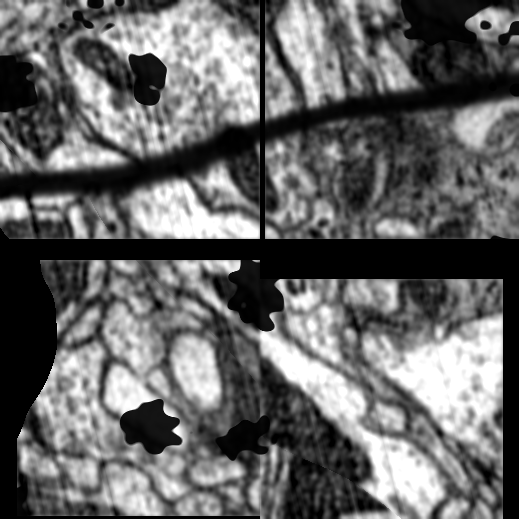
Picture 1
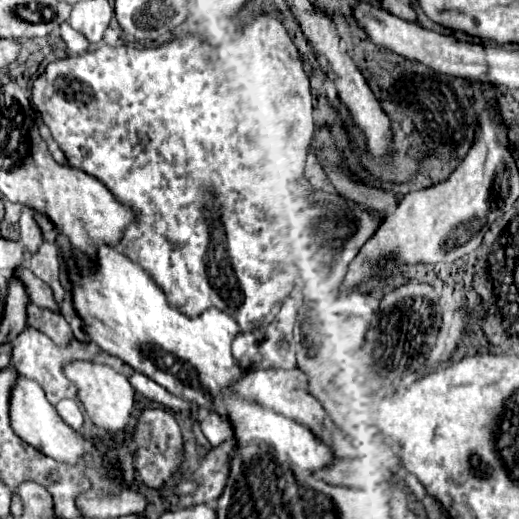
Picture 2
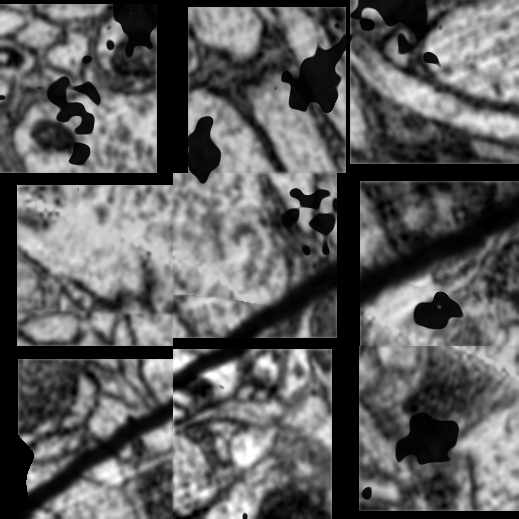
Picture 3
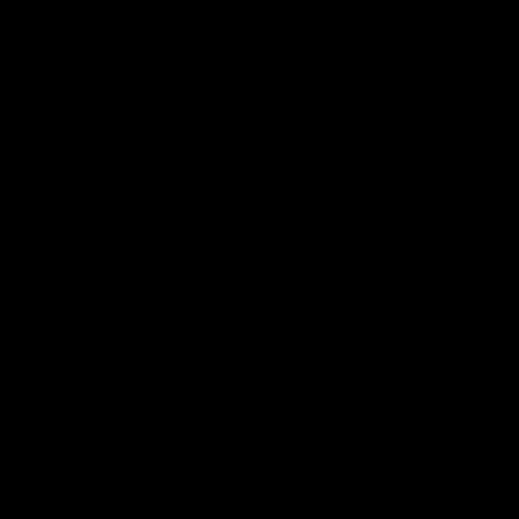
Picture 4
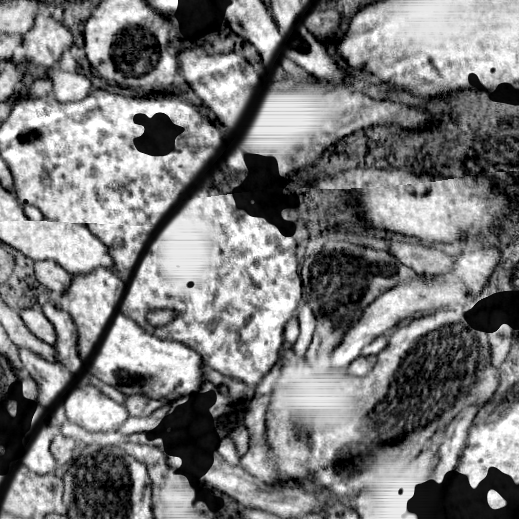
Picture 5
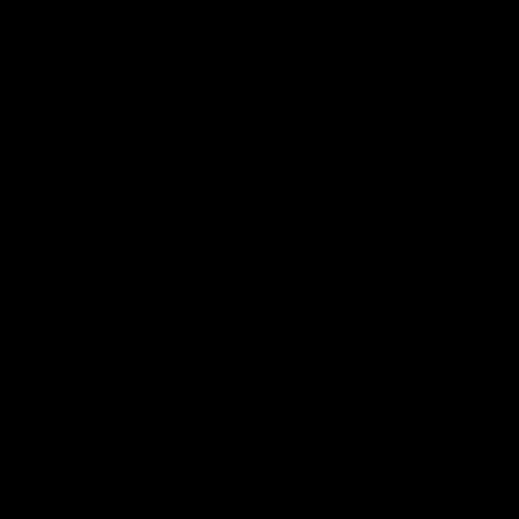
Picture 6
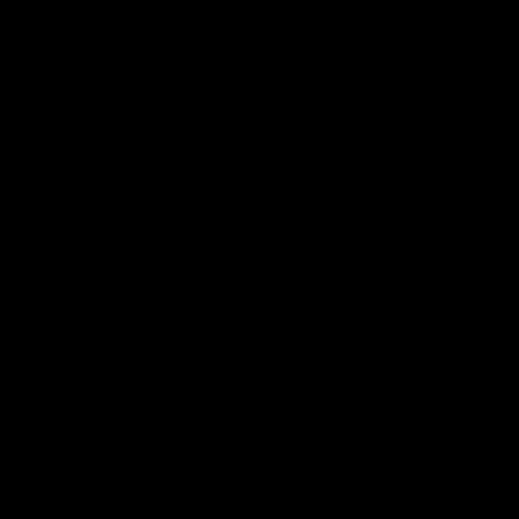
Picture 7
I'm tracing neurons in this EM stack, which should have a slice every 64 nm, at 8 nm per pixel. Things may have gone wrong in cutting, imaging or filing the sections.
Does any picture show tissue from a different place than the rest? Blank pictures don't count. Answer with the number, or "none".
none

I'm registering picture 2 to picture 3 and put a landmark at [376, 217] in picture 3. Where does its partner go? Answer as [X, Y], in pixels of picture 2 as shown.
[344, 132]

